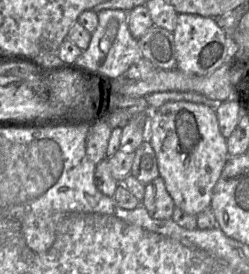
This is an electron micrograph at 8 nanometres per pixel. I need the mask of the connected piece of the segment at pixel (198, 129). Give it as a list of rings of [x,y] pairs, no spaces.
[[[187,101],[167,102],[156,110],[150,110],[147,139],[150,141],[156,154],[159,176],[164,180],[166,189],[173,199],[175,206],[190,215],[198,215],[205,209],[211,207],[213,189],[229,158],[226,138],[220,132],[215,109],[204,104],[196,104]]]

